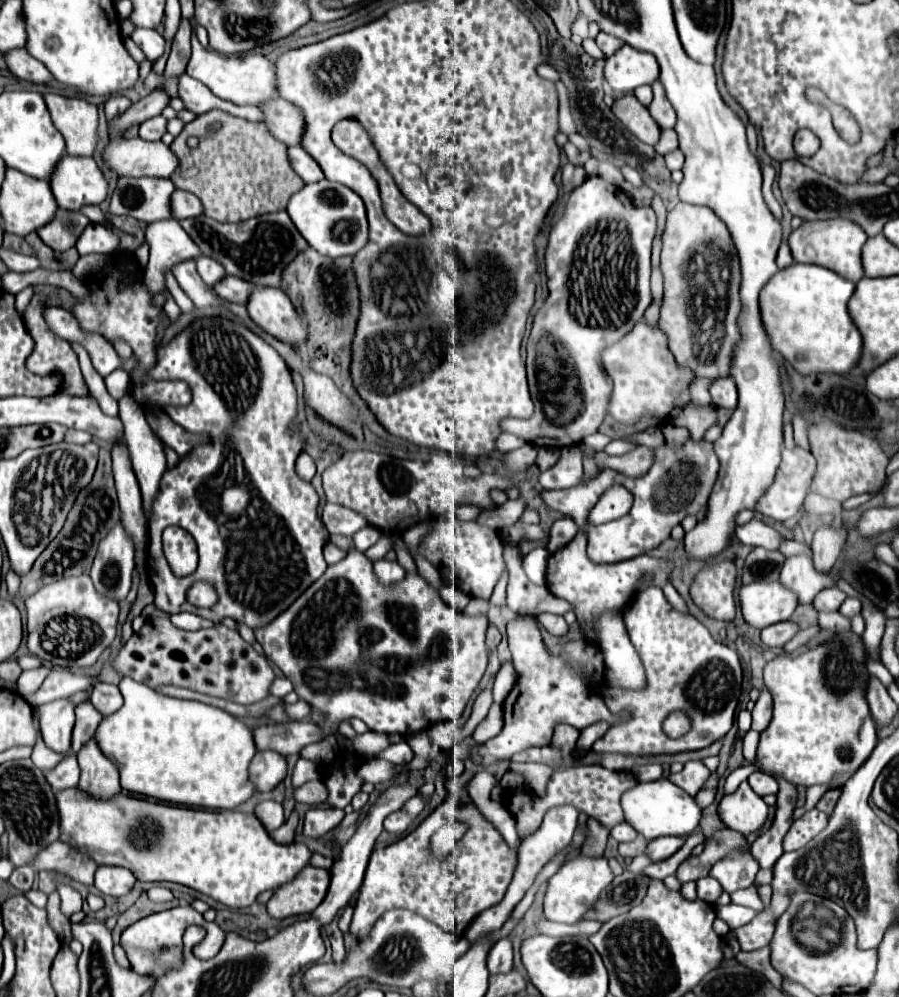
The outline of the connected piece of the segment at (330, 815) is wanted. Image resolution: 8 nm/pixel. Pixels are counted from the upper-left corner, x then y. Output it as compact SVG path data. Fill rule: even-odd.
M313 807L313 809L309 809L305 813L303 837L305 839L321 839L333 827L337 827L343 817L345 817L343 809L335 809L335 807Z

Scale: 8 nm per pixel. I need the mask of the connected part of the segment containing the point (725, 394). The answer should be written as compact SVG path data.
M729 377L715 379L709 393L711 393L713 403L717 407L723 407L723 409L735 409L737 407L737 387L735 387L733 379L729 379Z

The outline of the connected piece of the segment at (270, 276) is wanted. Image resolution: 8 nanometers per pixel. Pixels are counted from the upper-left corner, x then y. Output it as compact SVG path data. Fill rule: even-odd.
M287 211L259 215L251 221L241 221L237 225L219 223L215 219L207 219L205 215L197 219L183 219L181 225L193 241L201 247L201 253L219 261L227 275L251 281L259 287L281 287L281 275L285 267L303 251L309 249L309 243L297 231L293 221L289 219Z

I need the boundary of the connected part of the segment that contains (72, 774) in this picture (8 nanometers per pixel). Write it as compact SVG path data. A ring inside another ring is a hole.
M75 755L65 757L57 767L45 771L45 779L53 787L53 791L75 787L79 783L79 765L77 765Z

